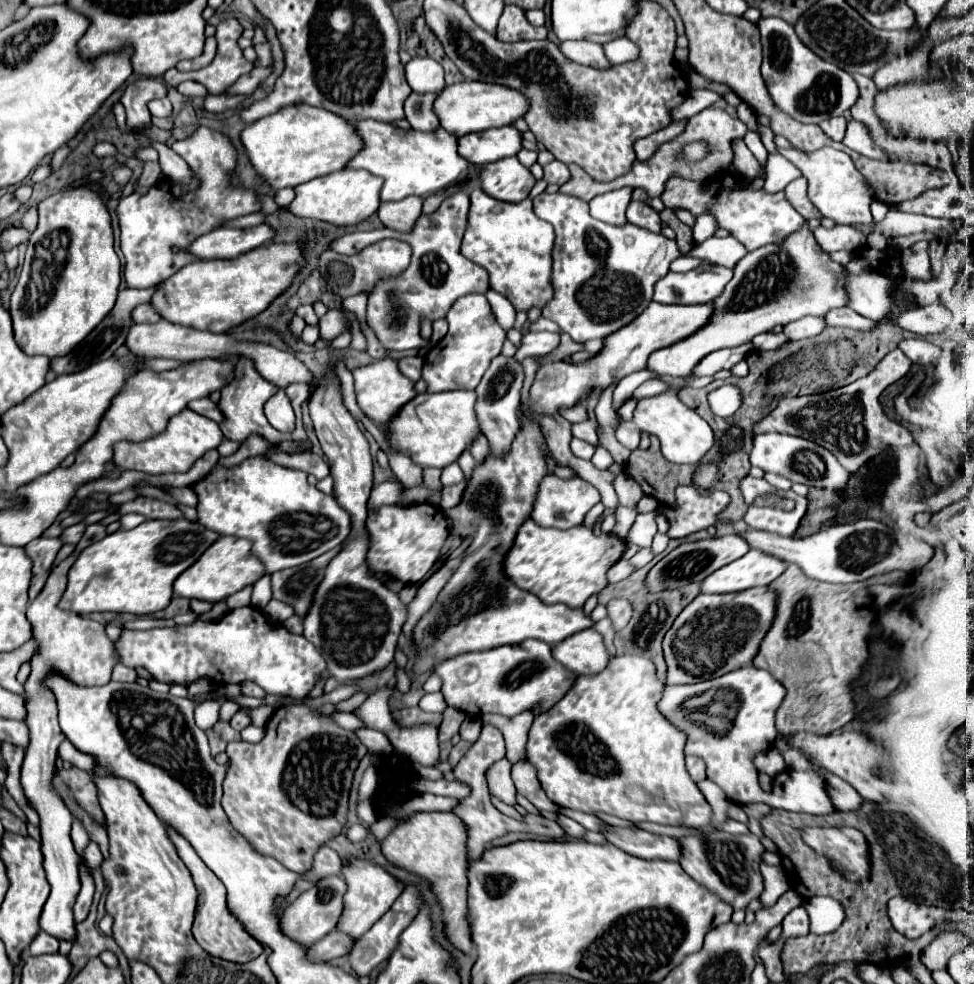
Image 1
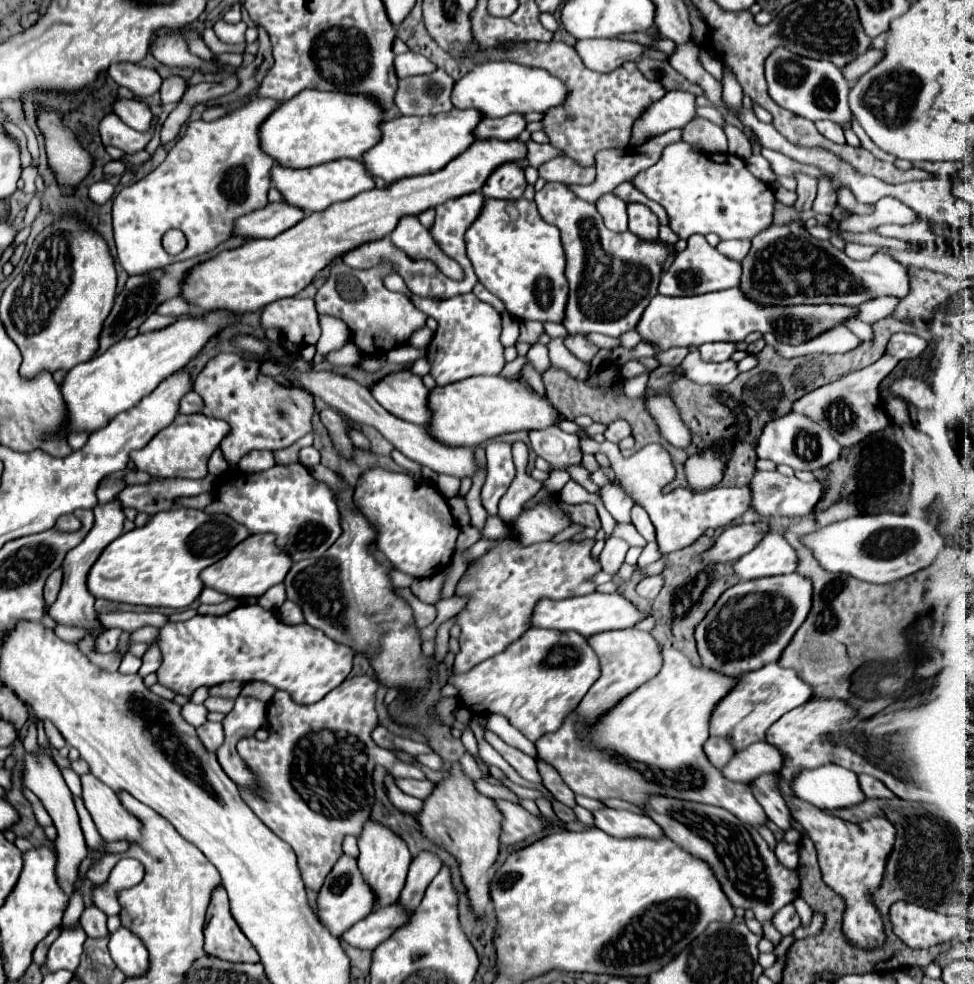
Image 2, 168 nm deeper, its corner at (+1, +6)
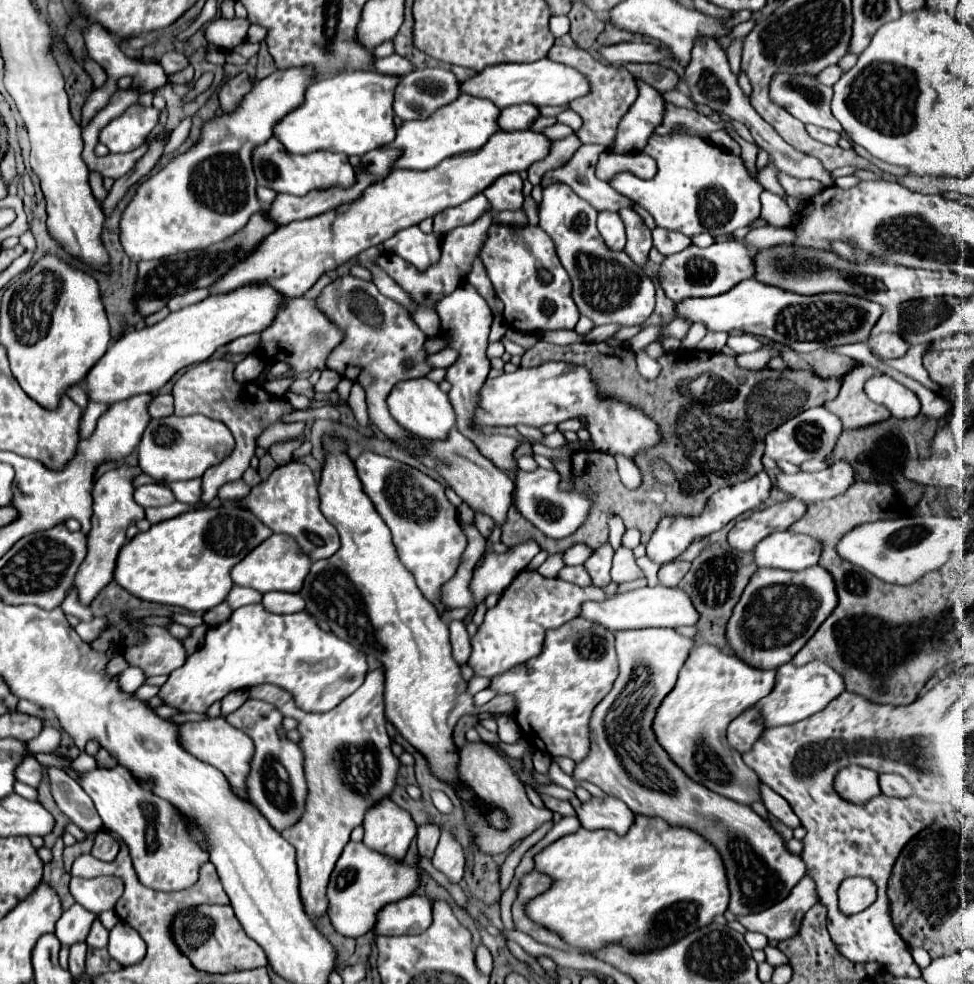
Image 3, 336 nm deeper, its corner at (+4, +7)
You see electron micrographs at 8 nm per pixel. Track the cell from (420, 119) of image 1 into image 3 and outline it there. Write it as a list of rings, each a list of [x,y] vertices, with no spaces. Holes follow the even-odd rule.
[[[417,69],[401,79],[401,85],[395,89],[395,115],[403,121],[415,121],[415,119],[427,119],[433,115],[439,107],[455,101],[461,95],[461,83],[457,77],[447,69]]]

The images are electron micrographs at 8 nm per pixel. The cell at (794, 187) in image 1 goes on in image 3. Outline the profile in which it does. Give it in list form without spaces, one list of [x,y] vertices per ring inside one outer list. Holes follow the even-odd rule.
[[[779,173],[779,181],[787,195],[799,197],[799,199],[809,199],[809,195],[815,195],[817,191],[823,189],[823,185],[819,181],[801,181],[801,179],[795,179],[785,173]]]

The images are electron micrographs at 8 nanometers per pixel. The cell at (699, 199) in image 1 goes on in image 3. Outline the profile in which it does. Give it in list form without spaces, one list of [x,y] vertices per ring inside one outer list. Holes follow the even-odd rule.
[[[651,135],[641,153],[655,159],[655,177],[645,181],[629,171],[623,171],[613,175],[609,185],[645,207],[653,215],[657,227],[679,231],[687,237],[697,233],[719,237],[729,235],[739,227],[747,227],[759,217],[759,195],[763,187],[749,177],[739,157],[717,147],[715,143],[693,135]]]

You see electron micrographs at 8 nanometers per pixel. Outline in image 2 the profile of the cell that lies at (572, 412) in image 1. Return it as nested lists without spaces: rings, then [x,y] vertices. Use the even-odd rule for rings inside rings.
[[[524,365],[519,372],[520,378],[526,378],[532,388],[541,395],[546,396],[546,390],[542,383],[541,375],[532,365]]]

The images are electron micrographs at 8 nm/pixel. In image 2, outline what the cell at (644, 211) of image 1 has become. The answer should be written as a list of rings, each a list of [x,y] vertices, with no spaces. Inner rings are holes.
[[[628,204],[628,218],[630,218],[630,232],[644,240],[658,238],[658,216],[644,204]]]

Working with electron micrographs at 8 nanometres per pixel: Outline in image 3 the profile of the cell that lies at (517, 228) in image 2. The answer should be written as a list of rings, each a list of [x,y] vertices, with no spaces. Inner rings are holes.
[[[493,223],[489,239],[479,257],[487,267],[497,297],[503,301],[503,317],[511,329],[523,333],[541,333],[555,329],[575,329],[579,309],[571,297],[571,281],[557,259],[553,241],[539,227],[507,227]]]

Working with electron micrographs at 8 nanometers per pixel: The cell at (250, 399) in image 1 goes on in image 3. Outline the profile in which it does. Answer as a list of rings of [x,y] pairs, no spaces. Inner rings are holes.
[[[211,359],[211,361],[189,367],[173,385],[175,415],[201,413],[201,415],[207,415],[209,419],[217,419],[217,421],[225,423],[231,429],[231,433],[233,433],[233,437],[237,441],[233,453],[229,455],[229,459],[225,459],[217,467],[211,467],[209,471],[205,471],[205,475],[203,475],[203,493],[201,493],[203,503],[209,503],[211,499],[215,499],[221,485],[233,483],[233,481],[243,477],[243,473],[249,467],[249,459],[255,455],[257,435],[267,425],[277,423],[281,415],[293,411],[293,407],[285,399],[271,397],[257,383],[243,383],[243,385],[237,383],[233,379],[233,369],[235,369],[235,365],[231,361]]]

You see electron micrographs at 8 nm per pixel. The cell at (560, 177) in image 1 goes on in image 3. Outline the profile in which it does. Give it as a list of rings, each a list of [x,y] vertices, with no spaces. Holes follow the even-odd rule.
[[[597,144],[583,145],[571,161],[563,167],[549,171],[545,177],[553,177],[565,185],[569,185],[581,199],[585,199],[597,211],[619,211],[621,207],[631,207],[631,199],[621,197],[609,183],[599,181],[595,177],[595,167],[599,155],[606,150]]]

